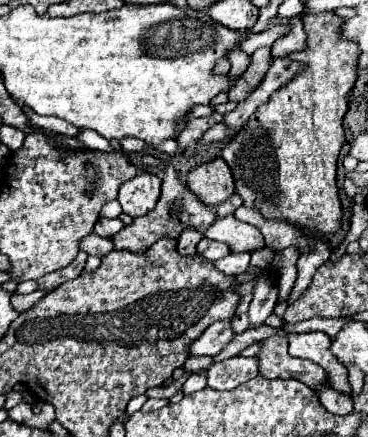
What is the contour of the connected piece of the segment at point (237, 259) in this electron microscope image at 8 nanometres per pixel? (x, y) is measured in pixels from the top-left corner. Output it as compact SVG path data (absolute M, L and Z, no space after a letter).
M244 252L244 254L228 254L226 258L220 258L218 262L214 262L214 266L216 266L222 274L236 276L236 274L246 272L246 268L250 266L250 254L248 254L248 252Z

